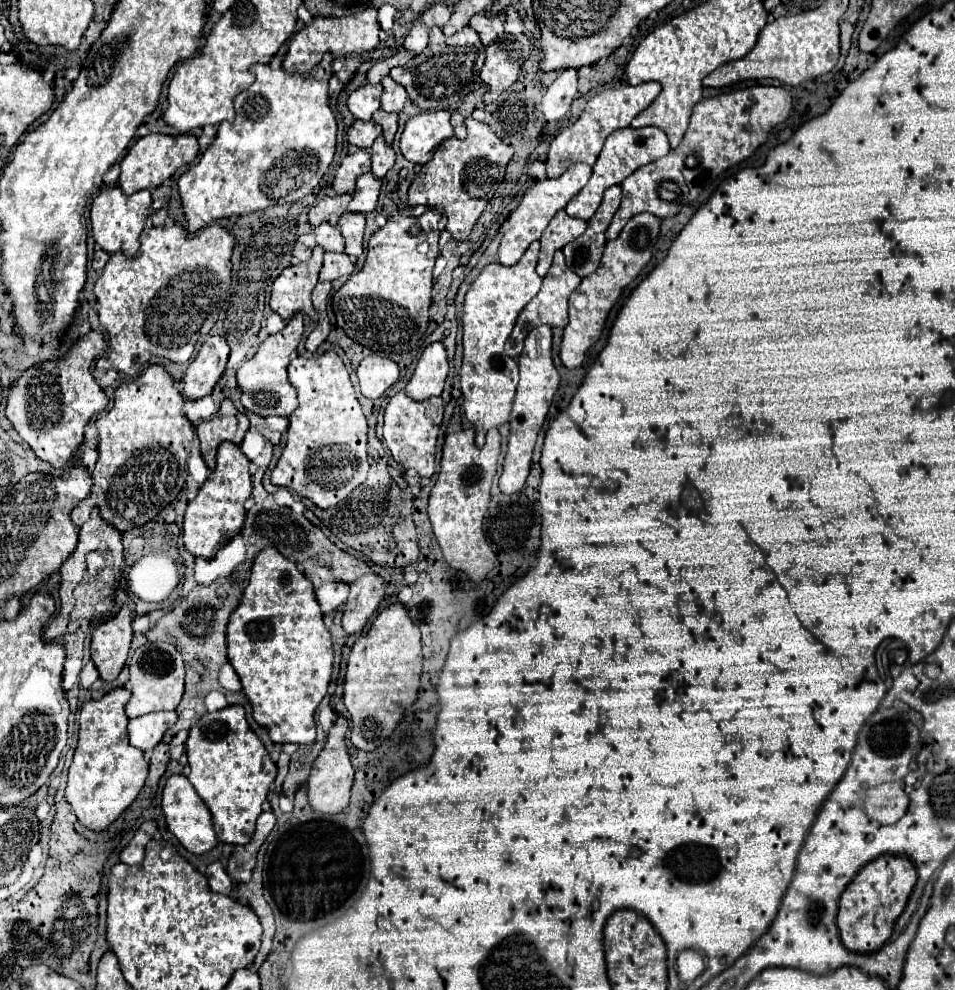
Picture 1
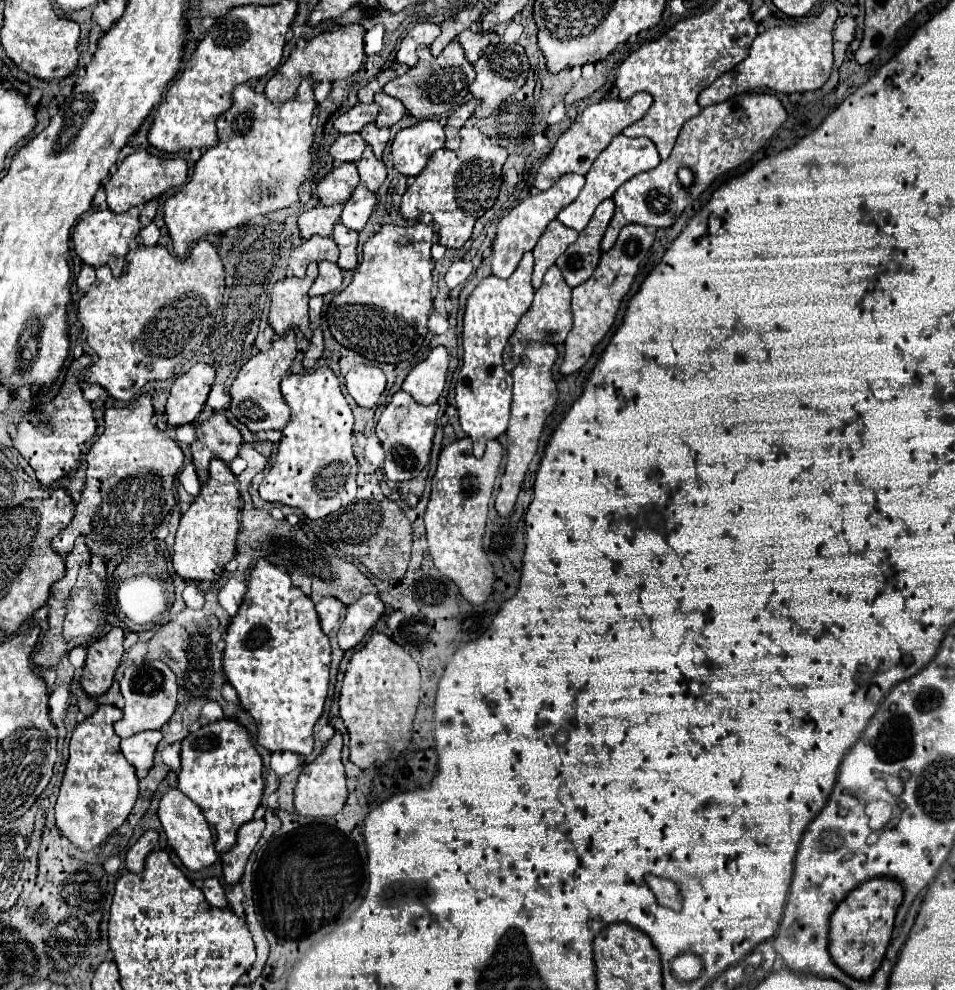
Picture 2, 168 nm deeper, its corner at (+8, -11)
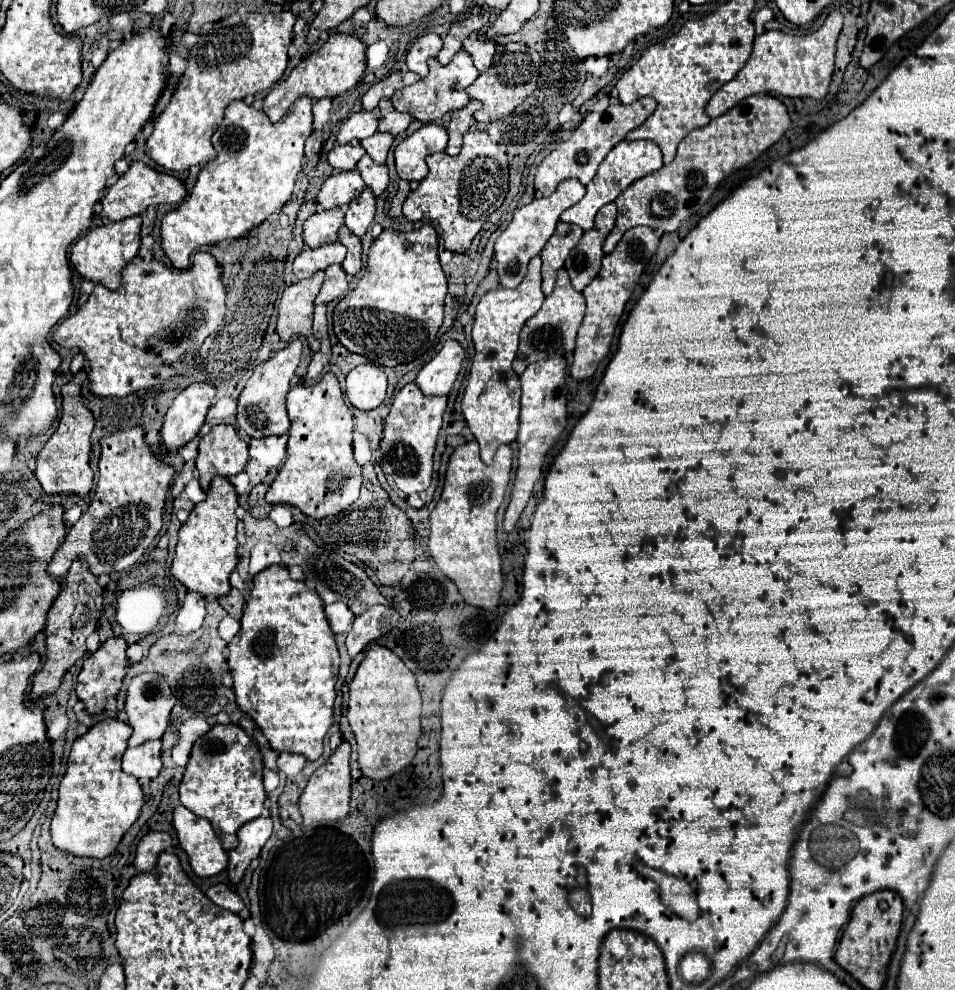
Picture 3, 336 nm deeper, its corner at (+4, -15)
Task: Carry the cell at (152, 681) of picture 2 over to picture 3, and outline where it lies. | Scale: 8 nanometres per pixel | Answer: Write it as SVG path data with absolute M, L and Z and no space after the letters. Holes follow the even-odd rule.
M147 672L147 674L139 674L131 680L129 688L127 688L127 700L125 700L125 712L129 716L129 726L133 728L133 734L129 738L129 746L139 746L147 740L155 740L161 738L167 730L169 724L169 714L171 708L175 706L175 696L165 680L165 676L159 676L155 672Z

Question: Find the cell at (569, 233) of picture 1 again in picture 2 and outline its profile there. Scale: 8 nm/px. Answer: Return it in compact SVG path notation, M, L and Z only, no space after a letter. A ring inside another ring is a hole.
M553 220L547 230L543 232L543 236L539 238L537 246L533 248L533 256L535 256L535 270L533 270L533 288L537 290L543 282L543 276L547 272L549 266L555 264L555 260L567 250L569 244L573 244L577 240L579 232L573 228L567 228L565 224L561 224L559 220Z

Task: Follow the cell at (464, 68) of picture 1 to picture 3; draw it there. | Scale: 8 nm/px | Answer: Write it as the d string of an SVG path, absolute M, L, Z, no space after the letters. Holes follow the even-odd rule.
M459 50L447 66L441 66L437 58L431 58L429 60L429 74L425 78L421 78L419 82L395 92L395 96L391 98L391 104L399 112L407 112L419 122L435 122L435 120L443 118L447 112L455 112L459 108L465 108L471 102L465 88L471 86L473 80L477 80L477 76L479 76L479 72L473 66L473 58L465 50Z

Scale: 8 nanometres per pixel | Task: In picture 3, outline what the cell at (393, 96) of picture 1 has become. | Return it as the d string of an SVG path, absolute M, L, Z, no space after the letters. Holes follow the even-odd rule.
M383 98L379 102L379 110L381 110L381 120L379 120L379 132L389 132L389 134L401 134L407 130L407 126L411 124L411 114L407 112L397 112L391 102L387 98Z

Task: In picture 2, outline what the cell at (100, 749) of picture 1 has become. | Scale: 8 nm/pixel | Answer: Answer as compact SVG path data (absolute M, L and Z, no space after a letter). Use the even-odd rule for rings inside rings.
M99 706L97 712L89 718L85 718L77 728L73 730L71 744L69 744L69 760L67 768L63 774L63 782L59 788L57 804L55 804L55 820L57 820L57 830L69 838L73 846L77 846L83 852L93 850L99 846L113 830L117 830L129 816L129 812L135 806L139 788L137 788L137 776L135 768L131 768L125 760L125 756L119 750L119 736L115 734L113 724L123 718L123 712L117 706Z

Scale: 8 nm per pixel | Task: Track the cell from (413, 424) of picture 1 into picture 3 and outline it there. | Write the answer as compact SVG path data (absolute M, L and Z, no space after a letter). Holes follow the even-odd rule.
M411 382L399 390L393 400L391 412L383 426L381 454L383 454L383 472L403 494L421 492L431 484L433 474L433 452L437 434L441 430L441 418L447 406L445 396L423 396L421 390Z

